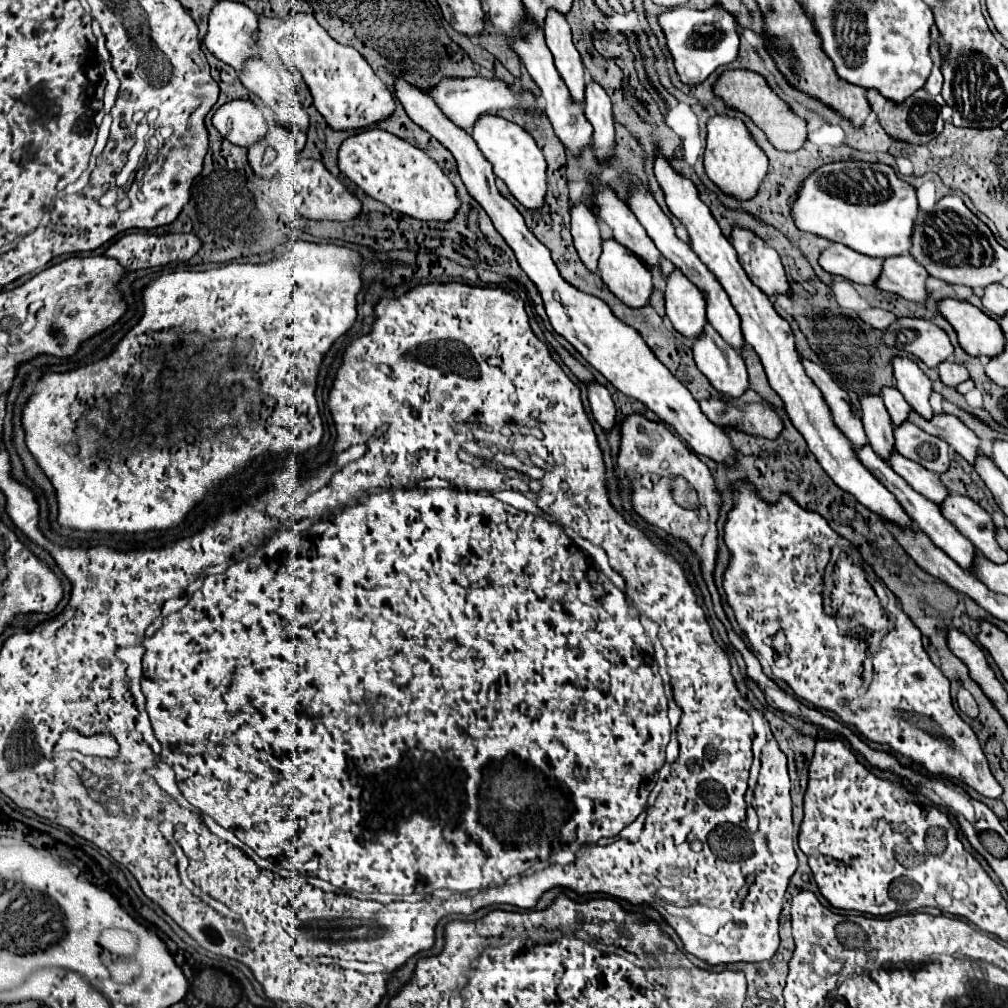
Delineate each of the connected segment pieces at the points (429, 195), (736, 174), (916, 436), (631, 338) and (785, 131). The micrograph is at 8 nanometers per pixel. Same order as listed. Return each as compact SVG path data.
M370 127L344 139L338 151L338 167L364 193L402 215L448 221L460 207L456 189L442 169L426 153L380 127Z
M714 115L708 119L708 139L704 153L704 167L708 177L726 193L738 199L750 199L756 195L762 179L768 171L768 157L758 147L756 139L748 131L742 119L730 115Z
M904 421L902 425L894 425L894 439L896 449L922 467L934 473L944 473L950 467L950 445L928 435L914 423Z
M390 75L394 79L394 93L396 99L402 103L404 111L408 117L426 129L432 137L436 137L446 149L452 151L452 155L458 161L458 171L460 177L468 189L468 193L484 207L488 217L492 219L496 231L506 239L506 243L512 247L516 253L516 259L524 273L534 281L538 287L544 307L548 313L548 319L558 335L562 335L596 371L600 371L618 391L624 395L642 401L650 411L654 411L664 423L672 425L676 433L700 455L706 455L714 461L720 463L734 463L734 447L726 433L714 425L700 409L698 401L690 395L690 391L664 367L664 363L652 353L652 349L644 343L642 335L634 329L628 327L624 321L620 321L604 303L602 299L582 293L574 285L566 283L566 279L560 275L558 267L554 267L554 261L550 257L550 251L532 235L528 225L524 223L524 217L518 213L518 209L500 195L498 187L494 185L494 171L492 165L486 161L486 157L478 151L478 145L474 139L462 131L460 127L454 127L450 119L446 119L438 107L434 107L434 101L424 93L418 91L412 83L408 83L404 77Z
M736 69L736 71L724 71L720 79L714 83L714 93L726 101L726 105L744 111L752 121L768 135L770 143L774 143L780 151L798 151L806 143L808 135L808 123L798 113L794 113L766 83L766 79L760 73L748 71L748 69Z

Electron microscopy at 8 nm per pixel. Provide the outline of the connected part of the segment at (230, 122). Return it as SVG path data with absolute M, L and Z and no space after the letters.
M248 99L224 103L216 109L212 123L224 139L240 147L250 147L250 143L256 143L268 131L266 119Z

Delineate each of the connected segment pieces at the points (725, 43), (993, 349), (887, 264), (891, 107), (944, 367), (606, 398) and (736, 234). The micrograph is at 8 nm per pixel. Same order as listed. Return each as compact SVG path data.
M674 7L660 15L660 25L668 37L668 51L674 57L674 67L680 79L688 85L702 83L714 69L732 63L738 57L740 33L736 15L722 7L696 11L690 7Z
M944 299L938 303L940 313L950 321L958 333L958 341L968 355L992 359L1006 347L1006 337L996 319L982 313L978 307L958 299Z
M900 255L884 261L882 275L876 285L882 291L896 293L912 303L924 305L928 301L928 277L928 271L912 255Z
M868 89L868 101L870 101L870 107L874 109L874 113L878 115L878 121L882 123L882 127L894 139L902 139L908 143L928 143L938 133L942 133L944 119L940 115L940 105L934 99L930 99L930 93L926 89L918 89L904 103L894 103L890 99L884 99L878 89Z
M944 361L944 363L940 363L940 365L938 365L938 371L940 371L940 379L942 379L946 385L950 385L950 387L956 387L956 385L964 383L966 379L970 379L970 373L968 373L962 365L958 365L958 363L954 363L954 361Z
M590 381L586 383L586 391L588 391L588 401L594 419L602 429L610 429L616 423L616 409L608 389L598 381Z
M734 225L730 233L730 243L734 245L738 261L752 283L756 283L768 295L790 293L778 253L772 247L768 247L758 235L754 235L754 231L742 225Z

